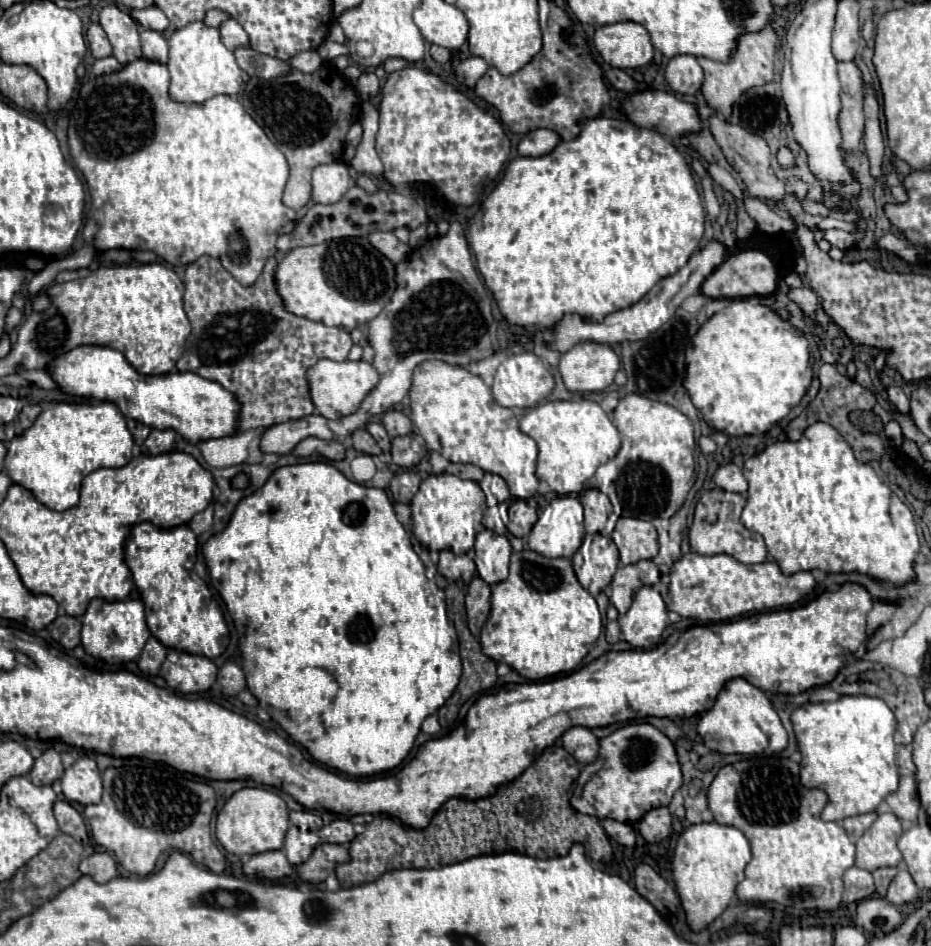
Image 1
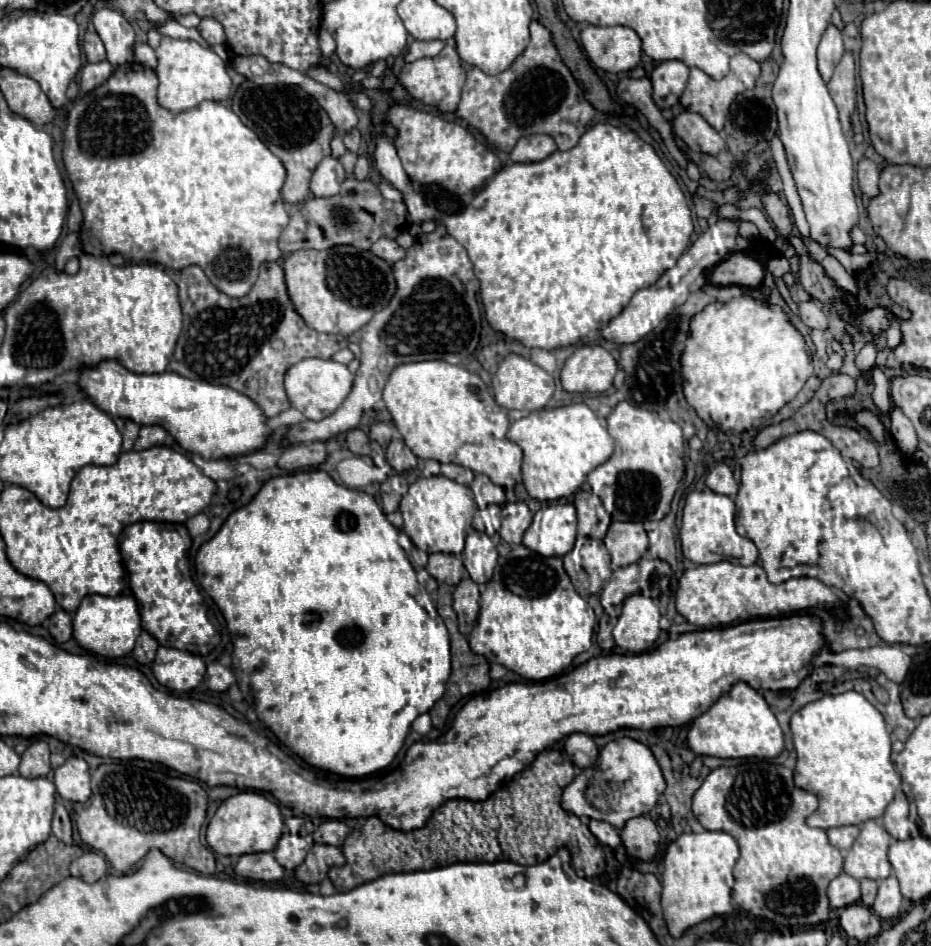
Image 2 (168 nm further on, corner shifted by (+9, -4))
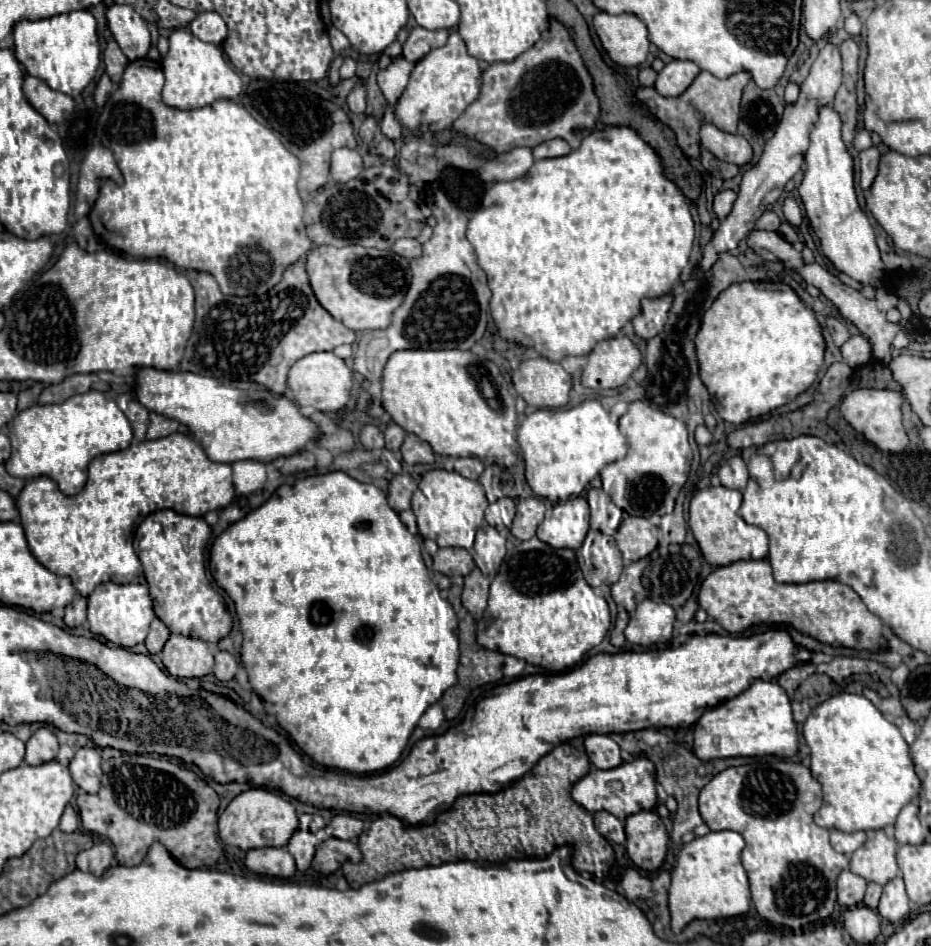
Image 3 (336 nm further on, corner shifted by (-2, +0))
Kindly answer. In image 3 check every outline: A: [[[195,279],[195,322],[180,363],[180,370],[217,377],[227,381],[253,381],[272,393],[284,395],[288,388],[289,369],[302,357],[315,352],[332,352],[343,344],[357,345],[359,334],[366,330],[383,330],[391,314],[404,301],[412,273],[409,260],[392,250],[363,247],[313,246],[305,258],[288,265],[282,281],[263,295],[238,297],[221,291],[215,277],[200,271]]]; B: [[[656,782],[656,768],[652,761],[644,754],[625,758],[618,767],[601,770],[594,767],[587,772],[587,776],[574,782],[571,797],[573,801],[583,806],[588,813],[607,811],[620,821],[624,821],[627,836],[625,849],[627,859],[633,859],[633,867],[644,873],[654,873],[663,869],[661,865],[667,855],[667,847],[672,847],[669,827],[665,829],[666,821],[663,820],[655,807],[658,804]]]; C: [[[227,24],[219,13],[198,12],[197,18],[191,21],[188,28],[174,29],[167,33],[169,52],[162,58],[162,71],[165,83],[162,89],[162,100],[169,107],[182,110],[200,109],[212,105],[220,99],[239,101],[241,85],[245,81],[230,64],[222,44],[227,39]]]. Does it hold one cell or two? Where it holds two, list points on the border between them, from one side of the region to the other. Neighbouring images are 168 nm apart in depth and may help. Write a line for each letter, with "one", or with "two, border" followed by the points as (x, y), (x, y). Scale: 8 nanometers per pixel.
A: two, border (305, 258), (303, 261), (306, 275), (316, 300), (336, 320), (359, 333)
B: two, border (654, 809), (634, 812), (624, 822)
C: two, border (188, 27), (202, 40), (221, 45)

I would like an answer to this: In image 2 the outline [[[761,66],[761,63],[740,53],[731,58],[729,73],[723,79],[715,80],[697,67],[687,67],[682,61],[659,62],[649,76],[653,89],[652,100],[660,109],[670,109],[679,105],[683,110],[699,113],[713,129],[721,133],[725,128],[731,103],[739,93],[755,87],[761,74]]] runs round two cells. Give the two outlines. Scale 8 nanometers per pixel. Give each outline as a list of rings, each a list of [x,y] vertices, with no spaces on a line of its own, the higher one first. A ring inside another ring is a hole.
[[[740,53],[731,58],[729,73],[720,80],[711,79],[710,76],[706,75],[704,71],[697,69],[697,67],[689,68],[689,79],[679,100],[680,108],[699,113],[713,129],[721,133],[723,128],[725,128],[731,103],[734,102],[739,93],[755,87],[756,81],[761,74],[761,66],[761,63],[750,59],[744,53]]]
[[[682,61],[659,62],[649,76],[652,84],[652,100],[660,109],[679,105],[689,79],[689,67]]]

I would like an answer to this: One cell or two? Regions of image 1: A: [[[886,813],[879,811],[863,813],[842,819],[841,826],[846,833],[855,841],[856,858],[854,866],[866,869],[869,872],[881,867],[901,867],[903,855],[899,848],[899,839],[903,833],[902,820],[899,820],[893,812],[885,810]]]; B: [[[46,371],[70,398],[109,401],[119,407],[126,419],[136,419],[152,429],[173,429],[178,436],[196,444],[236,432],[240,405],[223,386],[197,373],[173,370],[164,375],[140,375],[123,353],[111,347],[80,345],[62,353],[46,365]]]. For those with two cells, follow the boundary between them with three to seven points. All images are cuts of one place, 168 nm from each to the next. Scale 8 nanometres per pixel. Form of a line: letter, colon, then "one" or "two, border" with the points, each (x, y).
A: two, border (879, 812), (871, 824), (854, 840)
B: one

